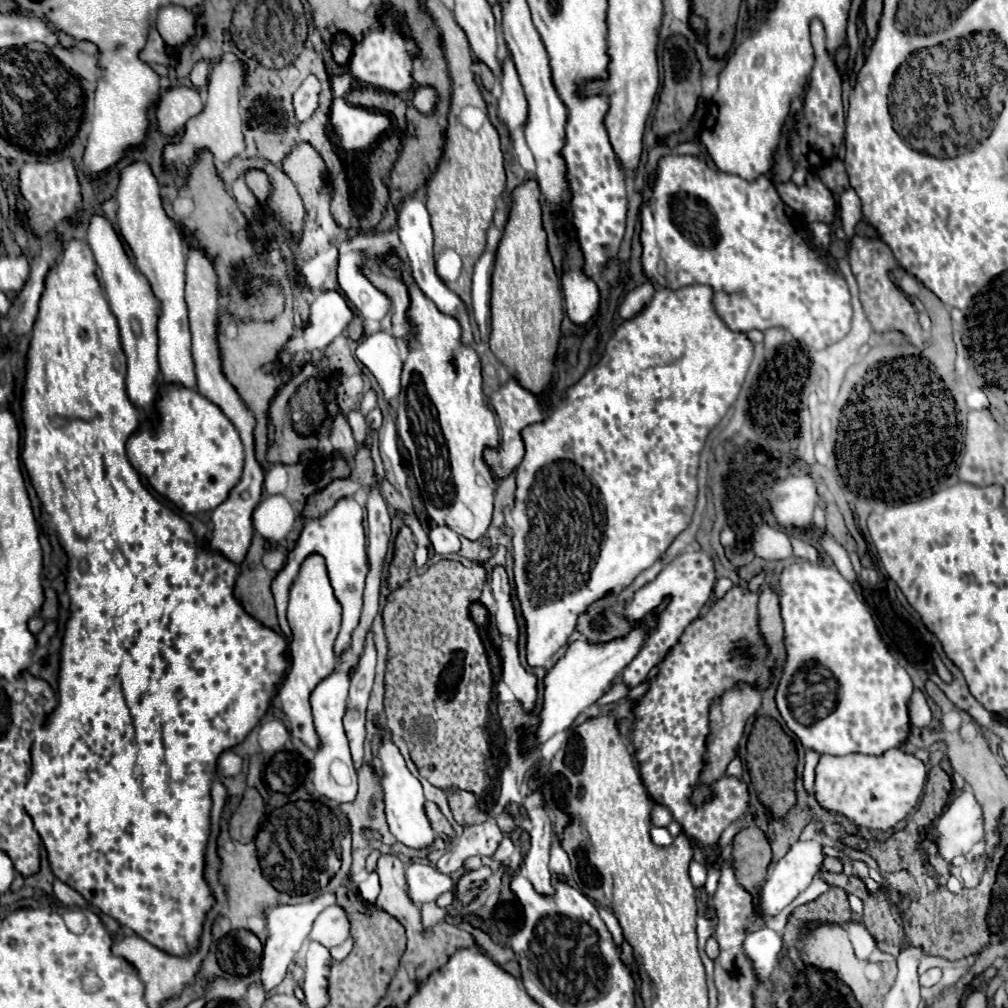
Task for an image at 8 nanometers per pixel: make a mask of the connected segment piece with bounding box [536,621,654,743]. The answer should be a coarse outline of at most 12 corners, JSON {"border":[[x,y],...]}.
{"border":[[654,621],[612,643],[578,639],[548,669],[538,743],[610,689]]}

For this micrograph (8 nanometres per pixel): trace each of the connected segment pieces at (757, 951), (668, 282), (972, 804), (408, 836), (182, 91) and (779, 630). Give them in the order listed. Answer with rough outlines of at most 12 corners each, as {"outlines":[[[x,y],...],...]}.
{"outlines":[[[760,927],[744,951],[760,979],[768,979],[782,949],[774,929]],[[664,155],[642,271],[736,333],[850,331],[844,277],[766,175]],[[970,785],[936,819],[944,861],[968,853],[984,835]],[[384,737],[380,785],[392,835],[410,849],[436,841],[420,781]],[[170,87],[158,101],[156,121],[174,135],[204,109],[192,87]],[[760,591],[760,629],[768,645],[784,637],[780,597]]]}

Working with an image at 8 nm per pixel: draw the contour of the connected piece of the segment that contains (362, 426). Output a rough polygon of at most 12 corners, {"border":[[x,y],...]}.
{"border":[[360,407],[348,411],[356,441],[366,439],[366,417]]}

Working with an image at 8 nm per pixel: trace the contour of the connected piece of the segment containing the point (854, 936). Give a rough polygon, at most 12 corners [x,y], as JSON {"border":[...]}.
{"border":[[858,919],[846,923],[856,957],[868,959],[876,947]]}

